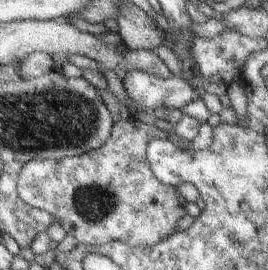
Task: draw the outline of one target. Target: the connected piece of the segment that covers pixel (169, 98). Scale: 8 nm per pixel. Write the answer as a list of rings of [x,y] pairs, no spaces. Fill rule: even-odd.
[[[130,70],[121,76],[121,83],[131,101],[132,110],[127,109],[129,116],[161,106],[181,109],[189,101],[201,97],[179,75],[160,78],[144,71]]]

